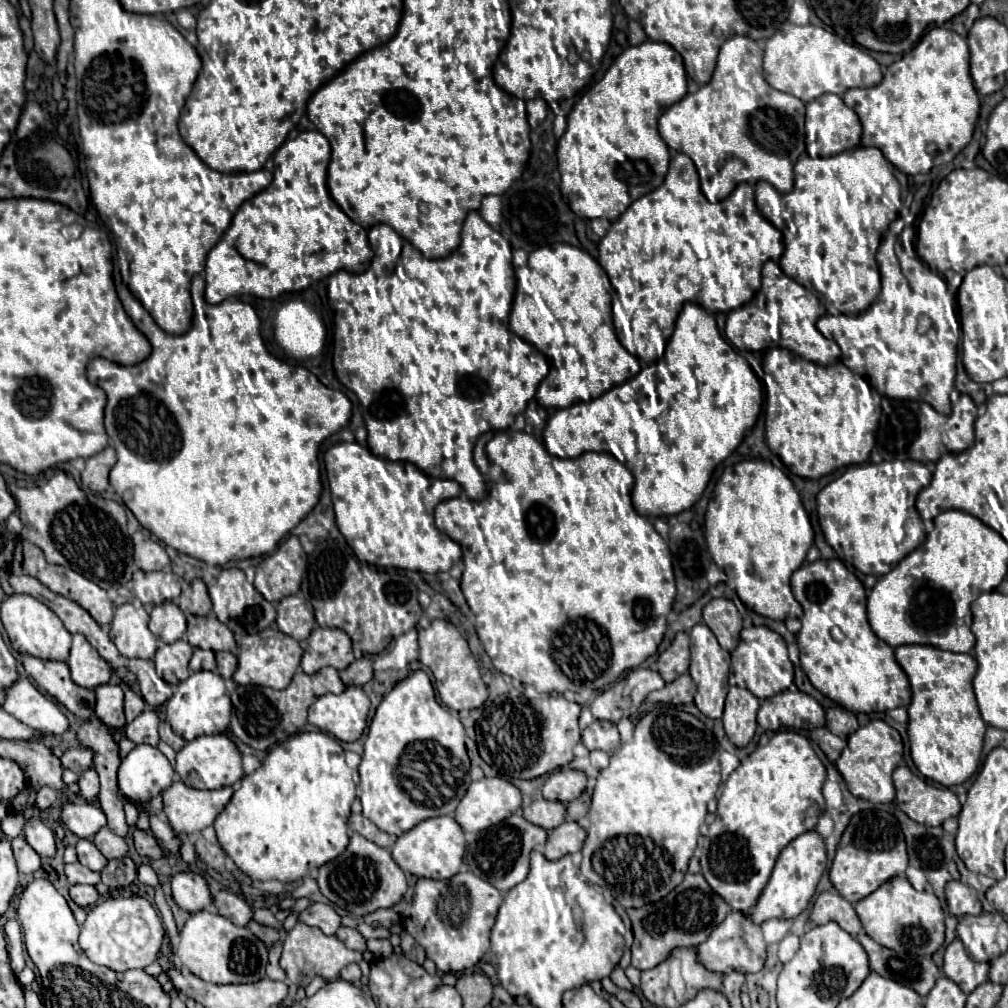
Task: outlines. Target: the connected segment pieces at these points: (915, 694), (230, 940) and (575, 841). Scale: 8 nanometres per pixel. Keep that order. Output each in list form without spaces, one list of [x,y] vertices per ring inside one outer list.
[[[906,644],[896,648],[896,660],[912,686],[908,738],[916,768],[922,776],[942,786],[964,784],[978,770],[986,732],[972,690],[972,678],[978,668],[974,656],[922,644]]]
[[[200,910],[188,918],[180,932],[180,942],[174,948],[174,954],[194,976],[212,984],[250,984],[266,976],[266,944],[248,928],[232,924],[228,918],[212,910]]]
[[[568,820],[568,822],[560,824],[558,828],[554,828],[552,832],[548,832],[544,856],[548,860],[558,860],[566,854],[574,854],[582,848],[584,840],[586,840],[586,830],[582,826],[578,826],[576,822]]]

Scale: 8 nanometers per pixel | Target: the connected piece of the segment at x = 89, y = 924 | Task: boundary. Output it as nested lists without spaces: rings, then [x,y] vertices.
[[[142,896],[130,898],[108,898],[98,904],[80,932],[80,948],[86,956],[100,966],[106,966],[114,972],[126,972],[130,968],[146,968],[148,964],[158,960],[158,952],[164,940],[164,926],[158,918],[154,906]]]

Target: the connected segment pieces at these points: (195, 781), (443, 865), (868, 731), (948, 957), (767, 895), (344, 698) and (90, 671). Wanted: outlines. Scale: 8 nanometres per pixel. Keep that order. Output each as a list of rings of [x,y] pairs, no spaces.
[[[212,734],[212,736],[198,736],[176,754],[176,764],[174,764],[176,774],[180,780],[188,786],[196,789],[216,790],[224,786],[232,786],[244,776],[242,768],[242,756],[236,744],[226,736],[226,734]]]
[[[438,816],[424,820],[416,828],[402,834],[392,848],[392,858],[404,872],[416,874],[418,878],[448,880],[454,874],[458,874],[464,850],[466,850],[466,840],[458,822],[452,816]]]
[[[870,720],[866,726],[858,728],[847,739],[847,746],[842,751],[836,768],[848,784],[848,790],[868,802],[892,802],[894,784],[892,773],[903,759],[904,746],[900,734],[888,726],[884,720]]]
[[[956,938],[944,954],[944,976],[954,980],[964,994],[970,994],[974,988],[984,984],[988,980],[988,962],[976,962],[966,954],[964,944]]]
[[[804,832],[802,836],[798,836],[796,840],[792,840],[778,856],[778,862],[772,870],[772,876],[758,900],[758,904],[752,908],[752,920],[756,920],[756,924],[762,924],[764,920],[770,918],[796,918],[812,900],[816,886],[826,870],[826,846],[824,846],[824,838],[816,832]]]
[[[348,686],[342,694],[324,694],[308,710],[308,722],[342,742],[356,742],[368,724],[370,700],[358,686]]]
[[[82,634],[72,636],[68,666],[70,666],[72,680],[78,686],[90,690],[106,684],[112,676],[110,664],[96,652],[96,648],[90,646],[90,642]]]

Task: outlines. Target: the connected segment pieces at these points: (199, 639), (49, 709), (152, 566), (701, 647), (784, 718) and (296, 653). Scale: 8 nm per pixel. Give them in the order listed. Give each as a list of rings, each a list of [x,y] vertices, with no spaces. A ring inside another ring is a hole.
[[[188,614],[186,640],[194,648],[202,648],[202,650],[214,650],[214,652],[218,650],[234,652],[236,650],[234,634],[230,632],[226,624],[220,624],[220,620],[216,620],[214,614],[208,614],[208,616]]]
[[[20,678],[6,694],[4,710],[28,728],[44,734],[58,736],[68,730],[68,720],[60,708],[42,696],[28,678]]]
[[[136,532],[132,536],[134,542],[134,562],[144,572],[164,570],[170,566],[170,558],[162,544],[152,540],[150,536],[144,536],[142,532]]]
[[[696,624],[690,630],[690,640],[692,640],[690,676],[698,688],[694,695],[694,703],[704,716],[720,718],[724,712],[724,698],[726,698],[729,689],[728,668],[730,668],[731,655],[720,648],[716,636],[712,634],[712,630],[706,624]]]
[[[784,690],[762,702],[758,710],[758,724],[764,730],[778,730],[778,722],[782,728],[794,730],[812,730],[826,724],[822,706],[804,692]]]
[[[266,628],[254,636],[244,636],[238,642],[238,668],[232,676],[232,680],[236,684],[242,686],[268,686],[274,690],[284,690],[294,672],[298,670],[302,660],[302,648],[298,644],[298,640],[282,634],[278,628]]]

